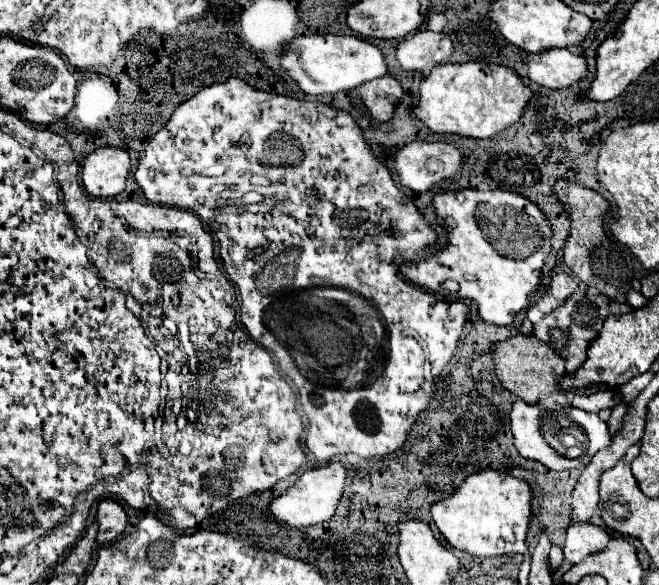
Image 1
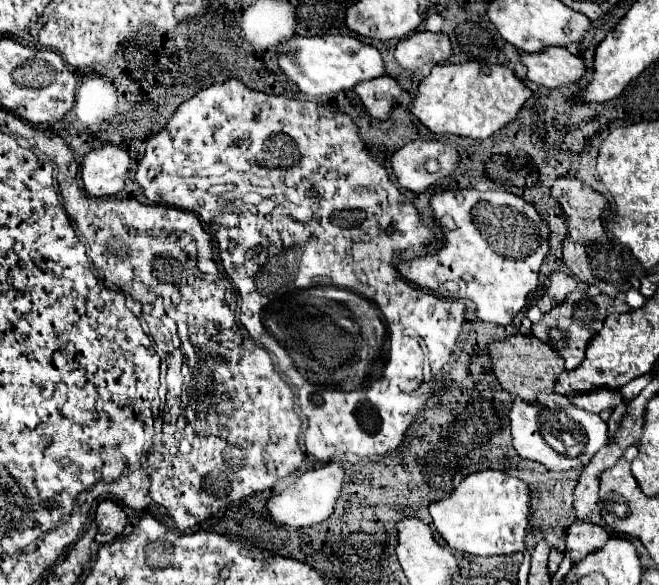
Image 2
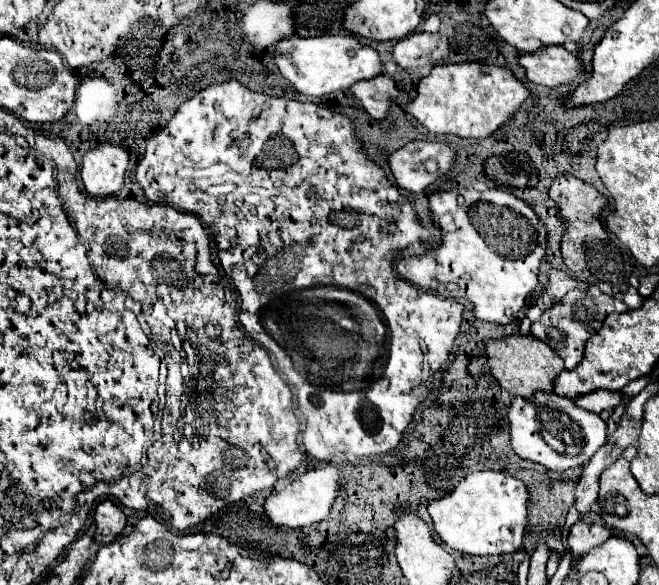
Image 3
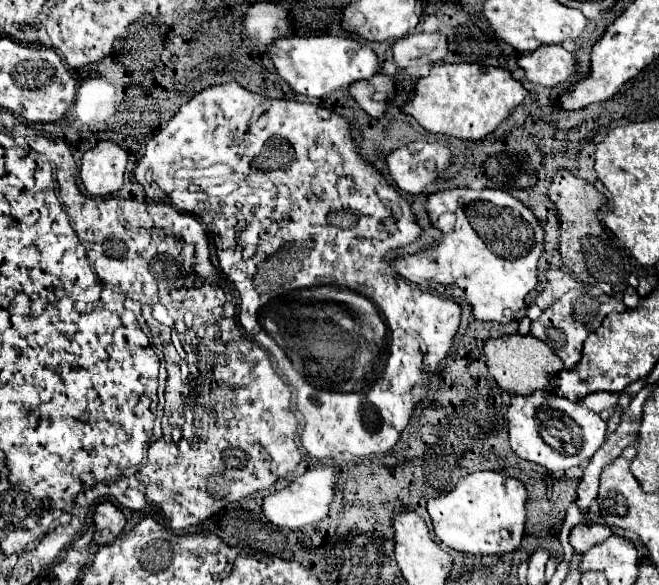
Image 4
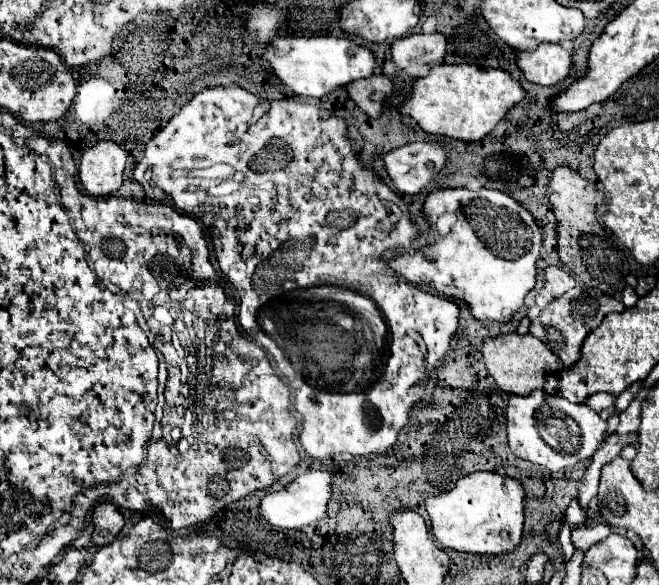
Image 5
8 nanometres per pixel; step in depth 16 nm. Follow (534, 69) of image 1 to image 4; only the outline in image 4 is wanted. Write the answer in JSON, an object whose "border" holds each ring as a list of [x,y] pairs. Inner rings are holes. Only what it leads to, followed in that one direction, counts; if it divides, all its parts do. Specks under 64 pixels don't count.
{"border":[[[542,44],[532,52],[518,52],[518,66],[524,70],[526,80],[542,86],[556,86],[558,82],[570,82],[576,76],[576,62],[574,56],[564,50],[560,44]]]}

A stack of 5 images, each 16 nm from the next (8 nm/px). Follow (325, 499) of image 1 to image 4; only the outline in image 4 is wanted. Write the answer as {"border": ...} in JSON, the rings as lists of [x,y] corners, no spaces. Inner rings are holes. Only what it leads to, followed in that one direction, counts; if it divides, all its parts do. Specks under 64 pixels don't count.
{"border":[[[338,468],[308,470],[306,474],[298,476],[284,490],[264,496],[264,500],[262,500],[262,514],[264,514],[264,518],[274,528],[290,528],[290,530],[298,530],[302,526],[308,526],[312,522],[322,520],[324,516],[328,516],[328,506],[330,506],[330,502],[334,498],[334,480],[338,478],[338,474],[340,474]]]}

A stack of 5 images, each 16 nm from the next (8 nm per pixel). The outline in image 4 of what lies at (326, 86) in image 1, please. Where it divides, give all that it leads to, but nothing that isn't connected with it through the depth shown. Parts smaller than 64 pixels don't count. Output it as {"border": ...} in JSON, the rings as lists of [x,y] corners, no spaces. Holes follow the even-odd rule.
{"border":[[[290,36],[278,38],[266,48],[266,58],[274,64],[278,76],[296,92],[312,98],[322,98],[334,90],[348,88],[348,84],[368,78],[378,72],[378,56],[372,48],[344,36]]]}

